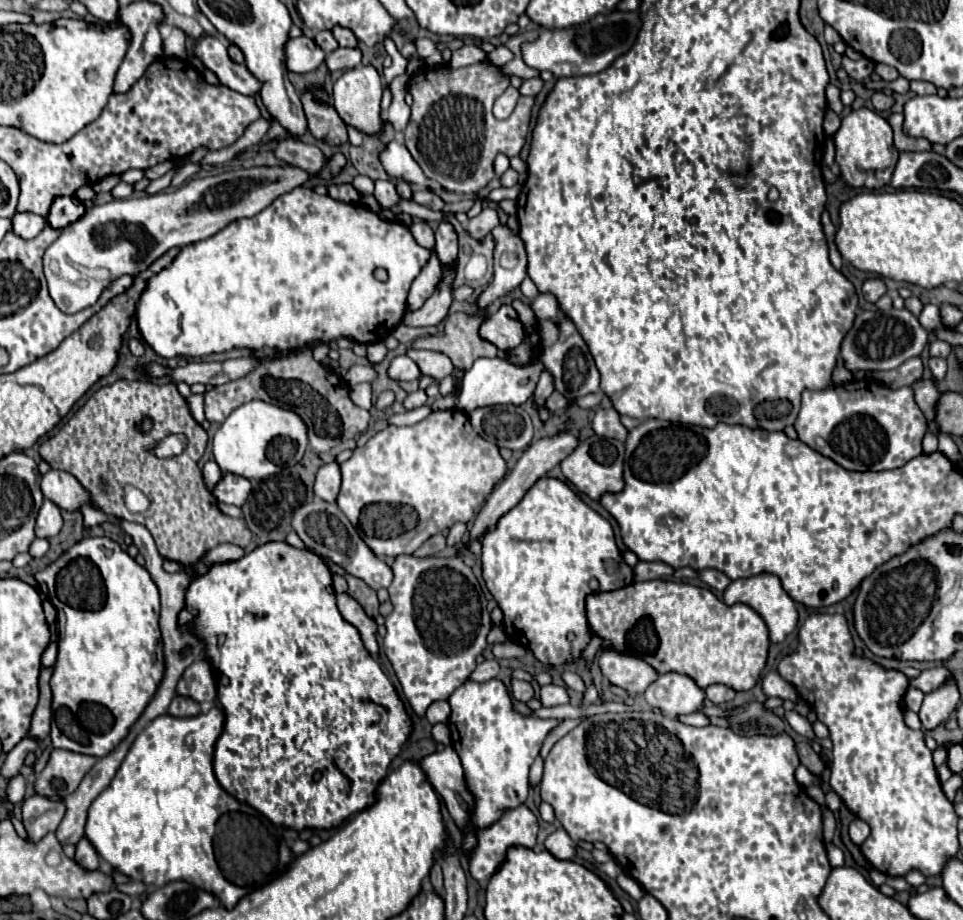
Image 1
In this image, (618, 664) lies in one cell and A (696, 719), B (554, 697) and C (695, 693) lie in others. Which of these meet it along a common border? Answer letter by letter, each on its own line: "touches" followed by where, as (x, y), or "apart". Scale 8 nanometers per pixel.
A: apart
B: apart
C: touches (650, 684)

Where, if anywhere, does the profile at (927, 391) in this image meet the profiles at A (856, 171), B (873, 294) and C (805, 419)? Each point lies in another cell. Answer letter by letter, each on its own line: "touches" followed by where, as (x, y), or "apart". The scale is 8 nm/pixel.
A: apart
B: apart
C: touches (918, 406)

